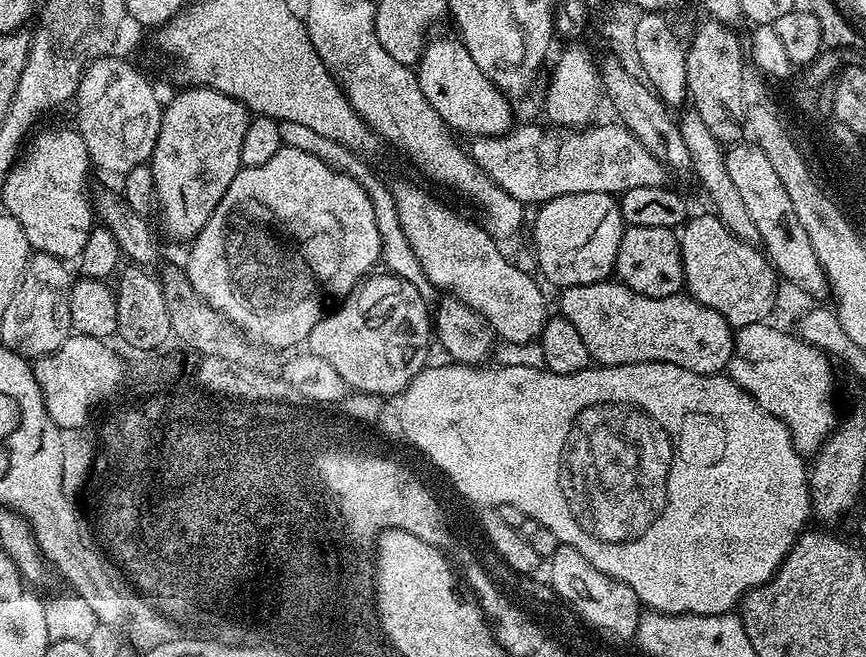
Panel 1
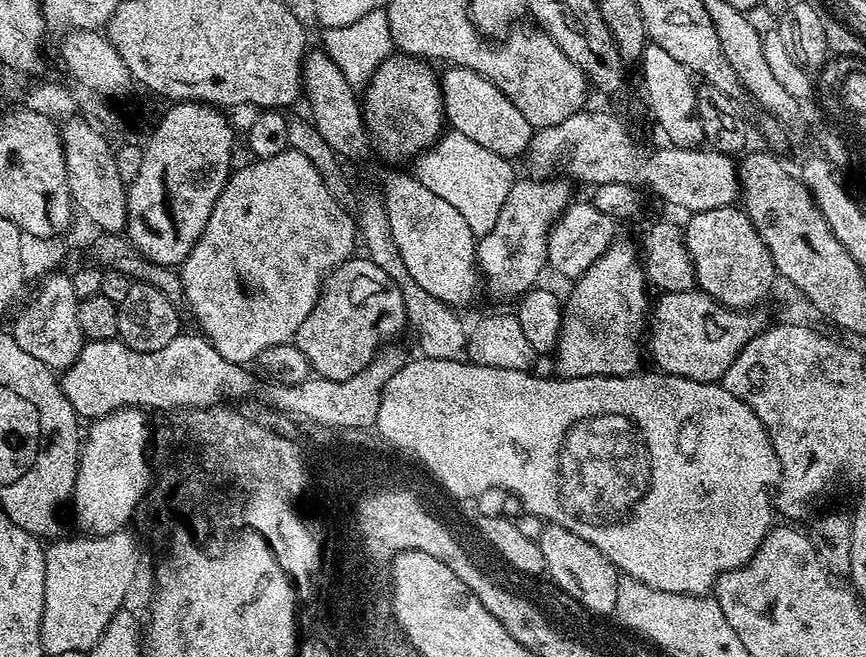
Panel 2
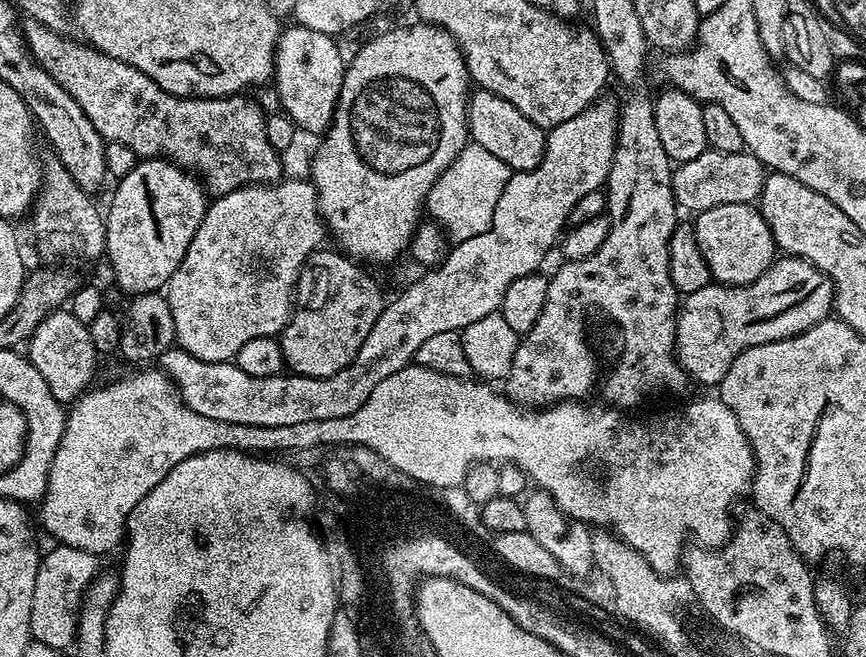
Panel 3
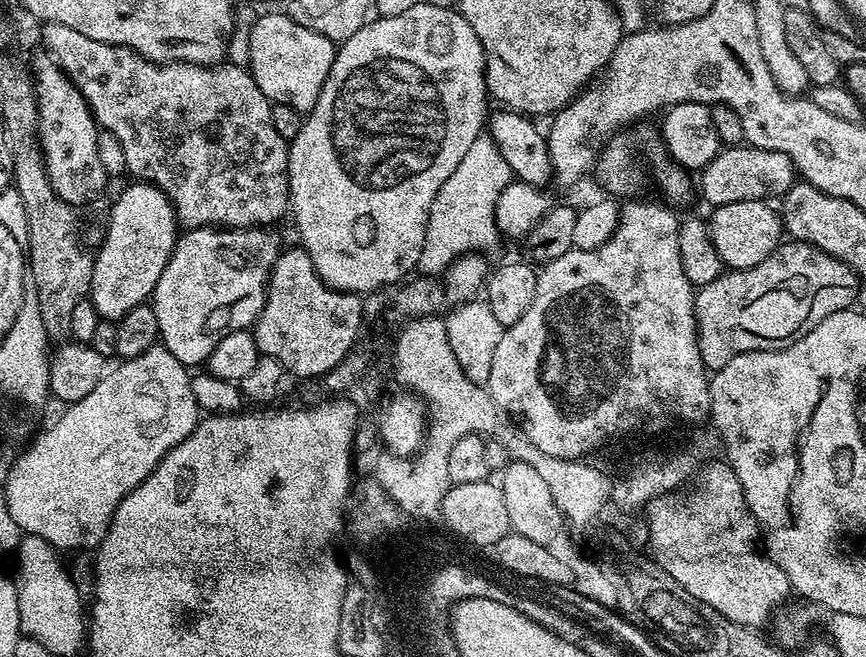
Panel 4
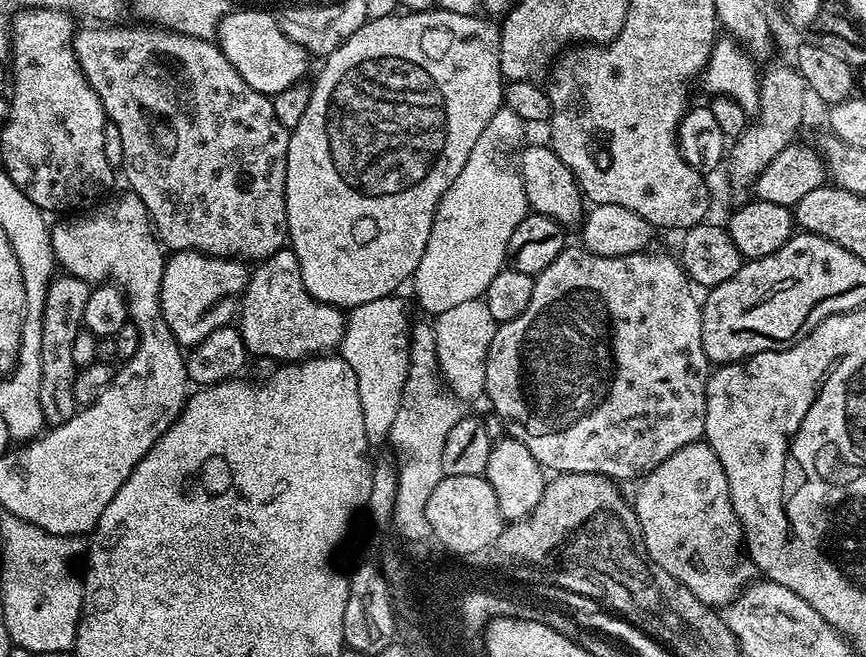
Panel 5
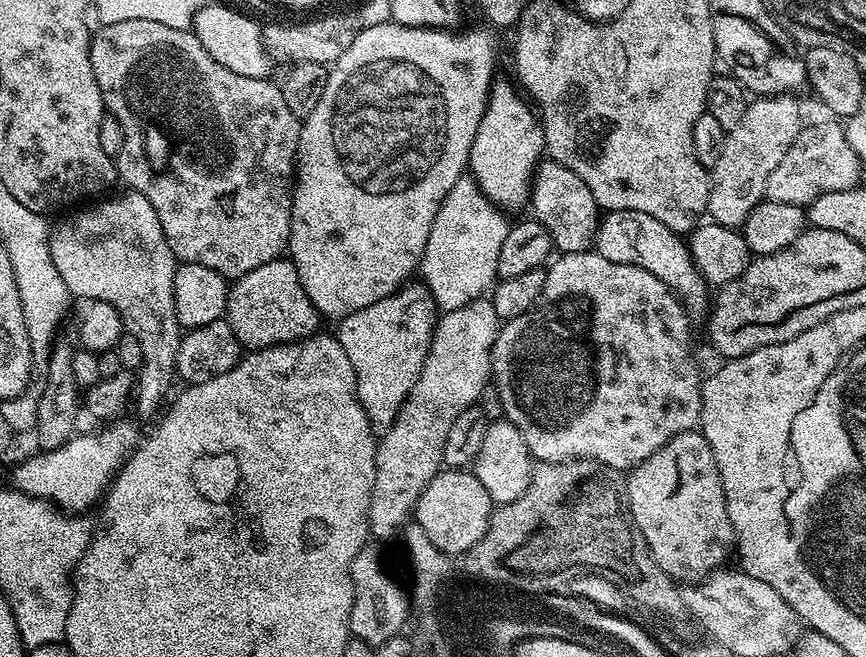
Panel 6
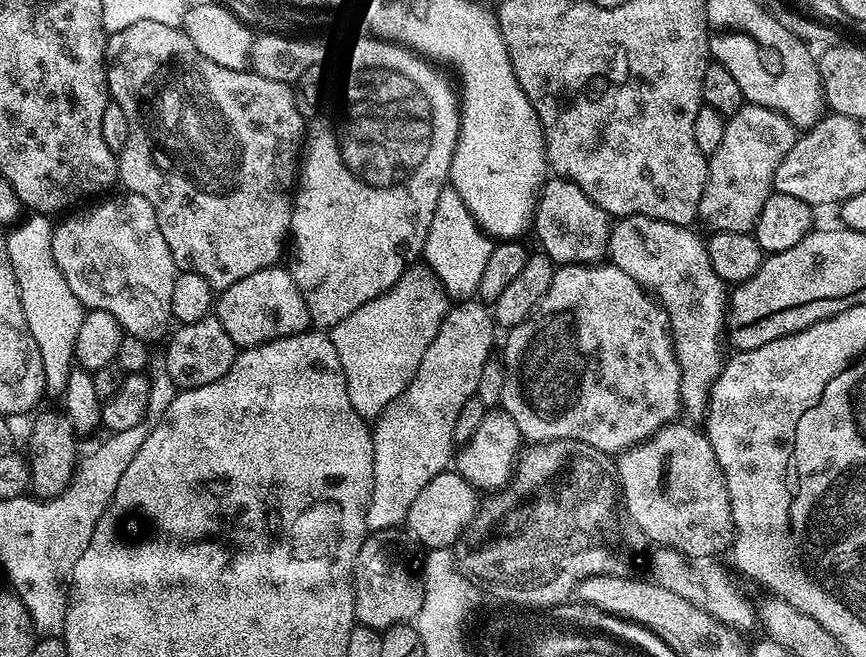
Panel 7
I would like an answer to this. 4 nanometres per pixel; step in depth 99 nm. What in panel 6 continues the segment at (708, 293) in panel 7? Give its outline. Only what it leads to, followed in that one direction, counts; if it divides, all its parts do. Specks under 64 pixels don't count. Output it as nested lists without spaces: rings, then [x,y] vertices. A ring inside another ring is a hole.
[[[638,210],[605,211],[596,230],[594,248],[602,258],[610,258],[610,262],[650,270],[654,278],[661,280],[675,296],[680,297],[693,317],[703,317],[709,311],[710,285],[692,261],[691,250],[677,233],[658,222],[658,218],[650,218],[650,214],[642,214]]]

